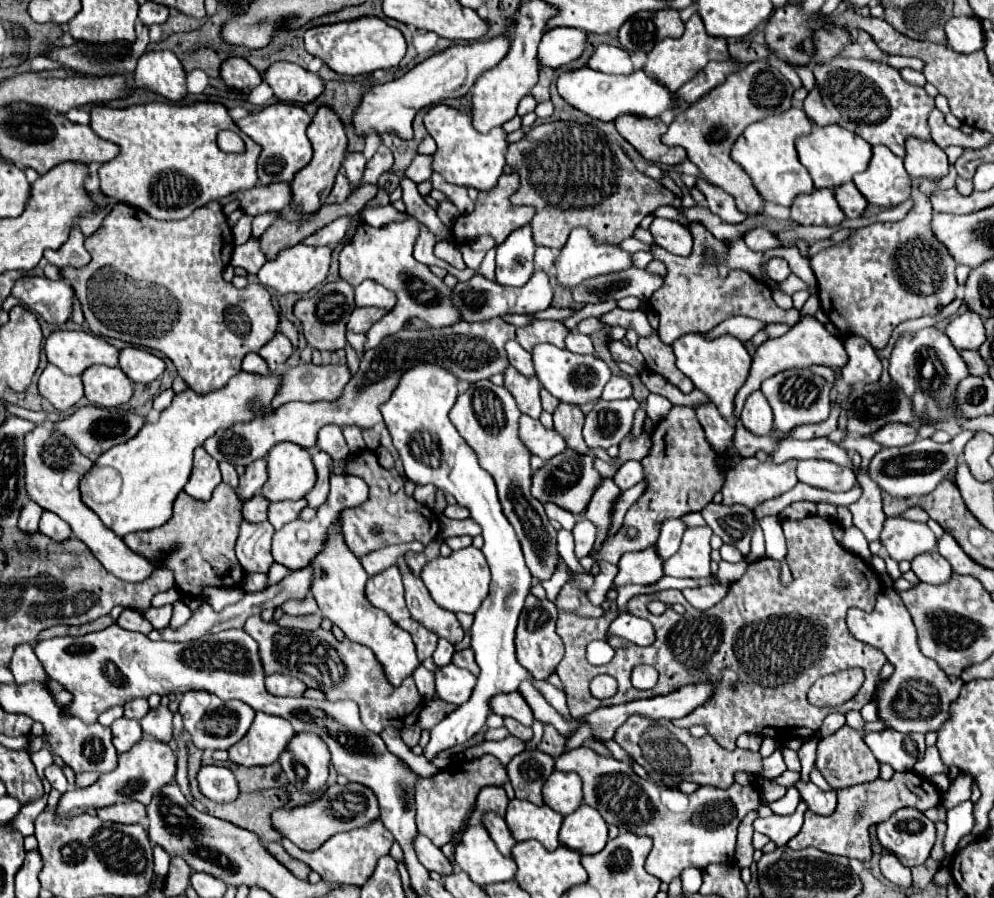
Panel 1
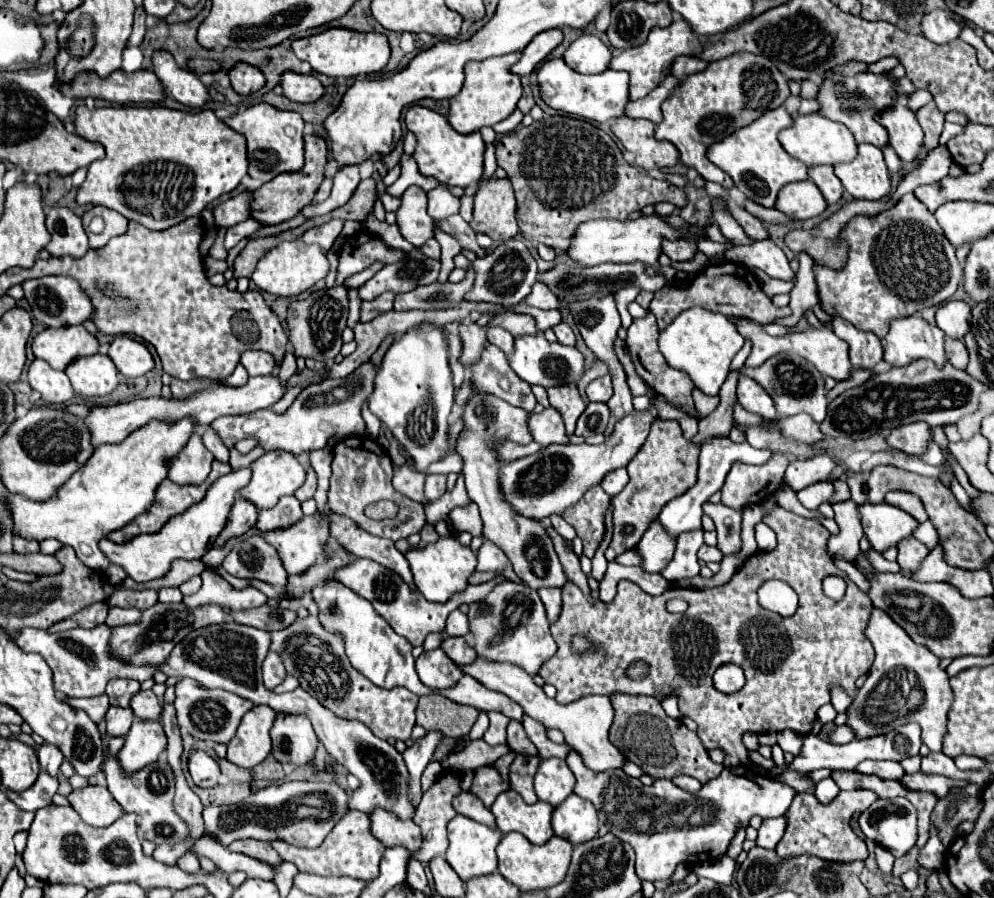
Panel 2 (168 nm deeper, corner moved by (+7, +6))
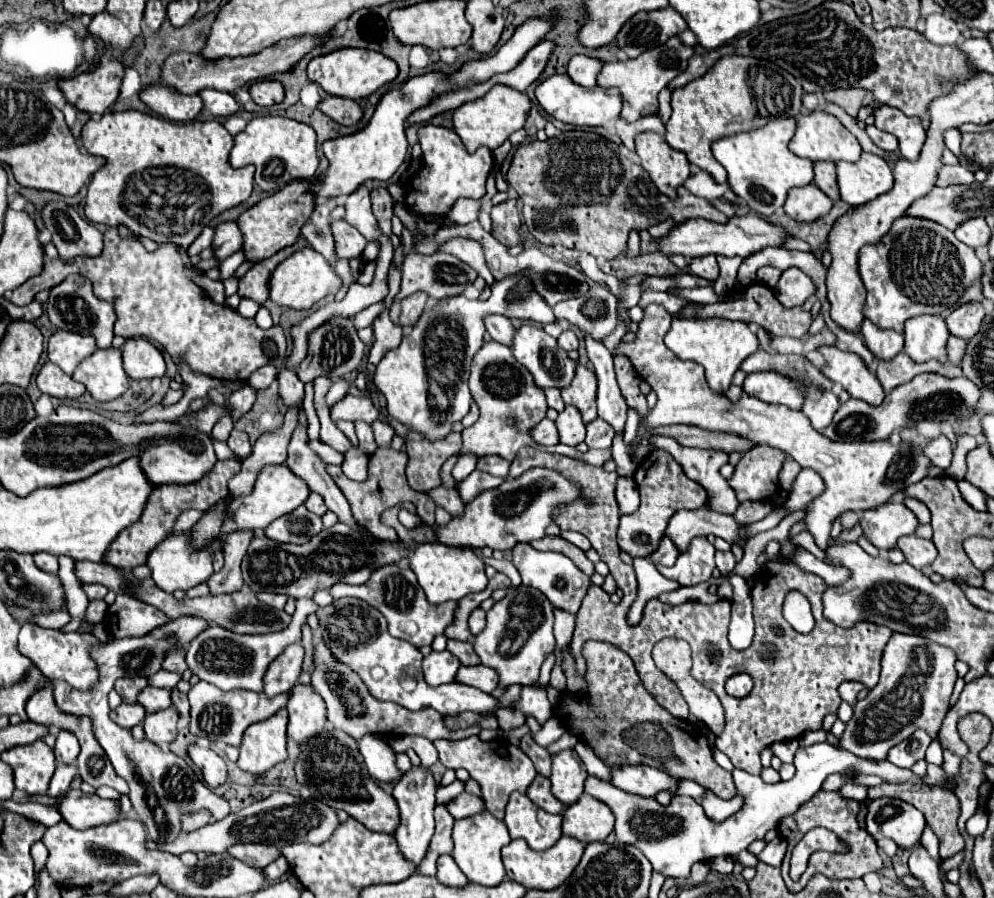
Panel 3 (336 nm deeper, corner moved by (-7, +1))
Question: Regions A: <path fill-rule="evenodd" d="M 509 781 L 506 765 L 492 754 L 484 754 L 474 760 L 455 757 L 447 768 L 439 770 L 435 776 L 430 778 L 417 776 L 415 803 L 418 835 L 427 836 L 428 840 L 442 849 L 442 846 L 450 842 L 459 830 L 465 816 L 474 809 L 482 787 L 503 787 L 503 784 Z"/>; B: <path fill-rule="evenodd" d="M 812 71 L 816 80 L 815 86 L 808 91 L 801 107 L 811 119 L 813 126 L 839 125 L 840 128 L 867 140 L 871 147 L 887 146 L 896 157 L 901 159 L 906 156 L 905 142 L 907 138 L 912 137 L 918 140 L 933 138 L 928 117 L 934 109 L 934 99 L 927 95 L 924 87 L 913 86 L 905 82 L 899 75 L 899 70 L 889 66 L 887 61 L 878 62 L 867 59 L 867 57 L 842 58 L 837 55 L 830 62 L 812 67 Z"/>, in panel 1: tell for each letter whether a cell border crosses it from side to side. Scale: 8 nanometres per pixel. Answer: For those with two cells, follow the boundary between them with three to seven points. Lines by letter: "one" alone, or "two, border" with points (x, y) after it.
A: one
B: one

